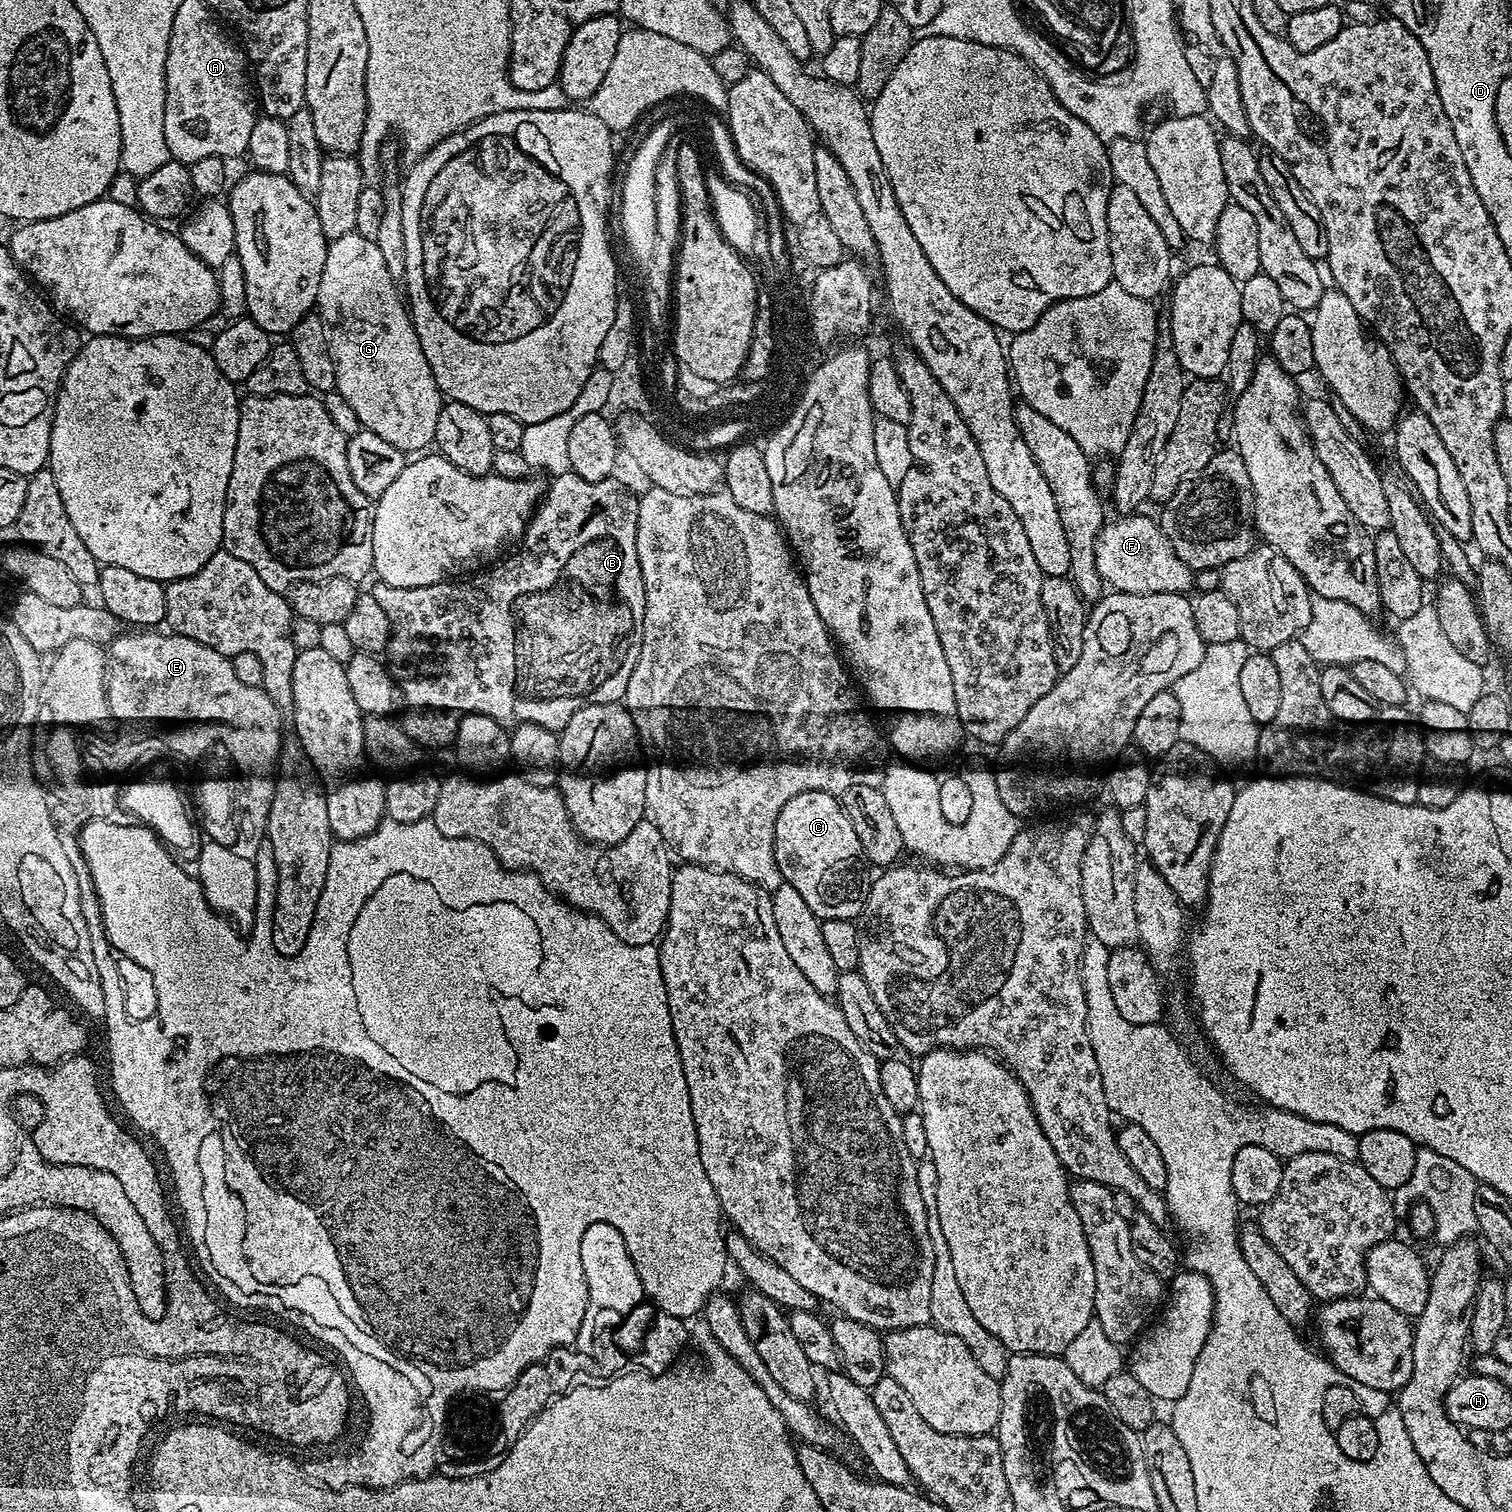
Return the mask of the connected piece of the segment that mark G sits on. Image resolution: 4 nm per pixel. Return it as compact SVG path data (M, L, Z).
M356 231L329 240L326 266L322 266L322 282L318 282L315 311L328 330L328 345L332 348L336 363L334 390L350 402L354 414L358 414L361 429L378 434L378 438L390 442L390 446L398 446L398 450L405 454L423 453L427 449L424 447L431 445L436 438L442 393L434 382L426 354L422 354L422 342L418 342L405 297L397 281L390 278L386 261L378 251L375 240L362 238L362 234Z

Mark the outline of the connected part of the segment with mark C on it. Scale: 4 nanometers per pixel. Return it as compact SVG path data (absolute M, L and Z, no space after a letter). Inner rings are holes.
M833 793L794 794L794 798L782 806L774 826L774 858L778 862L781 881L792 884L802 894L803 901L820 921L855 921L864 911L870 884L867 879L864 881L863 868L866 868L866 861L862 842L858 842L858 834L854 834L854 826L850 826L850 818L846 818L843 803Z

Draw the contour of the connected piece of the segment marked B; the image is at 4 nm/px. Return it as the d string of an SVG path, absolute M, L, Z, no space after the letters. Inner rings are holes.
M572 471L551 477L552 485L549 488L547 485L515 551L507 558L501 559L495 566L473 575L476 576L473 580L457 579L455 582L414 586L413 588L395 588L379 582L373 583L374 586L371 585L372 596L378 598L378 606L382 606L382 610L386 610L386 618L390 618L392 637L386 649L386 663L388 671L392 673L392 679L396 682L399 695L402 697L403 707L404 704L408 707L404 712L404 720L402 719L404 733L417 746L424 747L425 744L428 748L440 748L443 744L451 745L456 728L460 725L461 714L470 712L486 714L505 726L513 722L537 724L546 726L546 730L559 734L563 732L566 722L570 722L570 718L574 718L574 714L582 710L582 706L614 704L623 701L626 686L630 682L630 674L634 674L634 666L642 650L646 590L642 582L642 566L638 562L638 542L636 541L640 501L635 495L632 497L628 493L628 488L622 481L616 479L586 482L586 478L578 478L578 474Z

